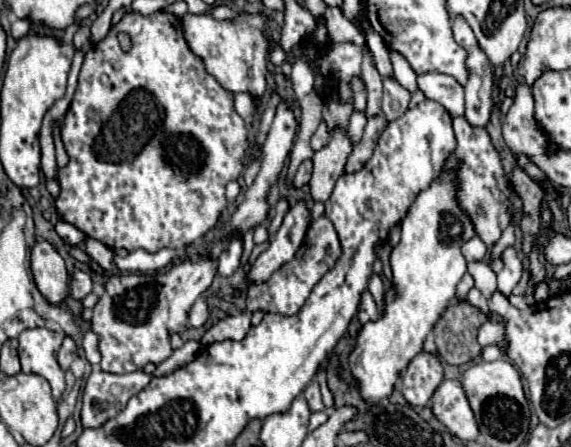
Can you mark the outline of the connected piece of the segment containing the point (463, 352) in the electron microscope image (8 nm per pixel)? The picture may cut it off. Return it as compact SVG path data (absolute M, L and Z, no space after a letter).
M454 300L434 326L434 342L438 354L448 364L468 364L482 352L476 336L478 328L488 320L484 312L472 306L468 300Z

